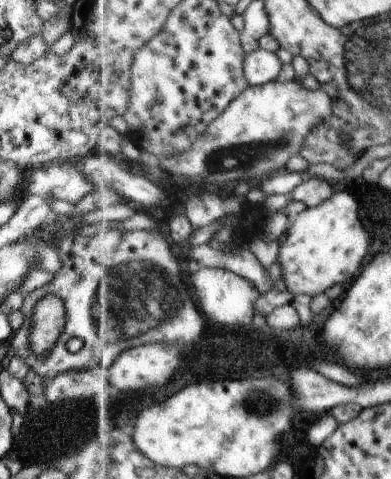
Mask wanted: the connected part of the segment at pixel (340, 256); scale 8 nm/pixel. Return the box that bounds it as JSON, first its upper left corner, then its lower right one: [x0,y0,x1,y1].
[275,192,371,298]

